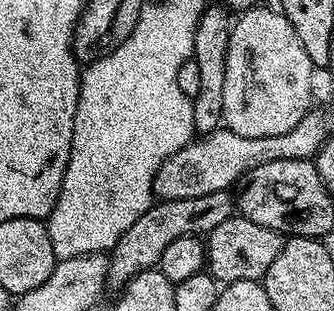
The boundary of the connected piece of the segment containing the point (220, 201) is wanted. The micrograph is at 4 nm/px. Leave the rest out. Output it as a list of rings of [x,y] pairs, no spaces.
[[[228,191],[181,201],[157,200],[140,216],[138,223],[131,225],[130,231],[120,236],[118,243],[110,250],[107,288],[113,291],[123,289],[136,273],[159,266],[162,251],[166,251],[166,243],[174,243],[174,239],[183,237],[210,234],[214,227],[218,227],[218,223],[226,223],[226,219],[233,216],[233,213],[234,197]]]

